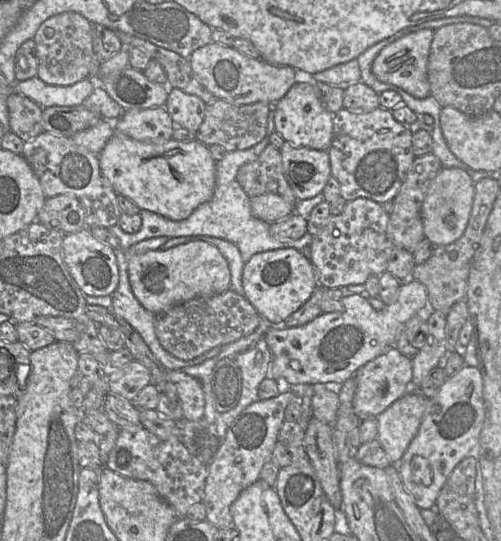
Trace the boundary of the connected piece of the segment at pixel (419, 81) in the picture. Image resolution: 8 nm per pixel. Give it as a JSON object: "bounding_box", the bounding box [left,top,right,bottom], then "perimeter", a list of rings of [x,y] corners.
{"bounding_box":[373,28,434,98],"perimeter":[[[426,28],[407,34],[384,47],[373,61],[373,74],[378,80],[396,85],[415,98],[426,98],[430,95],[428,62],[433,37],[434,30]]]}

